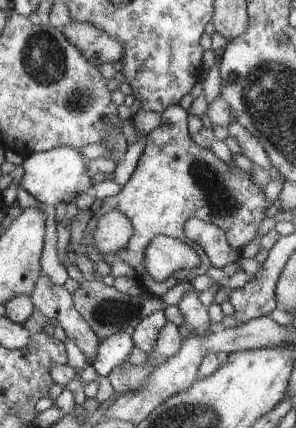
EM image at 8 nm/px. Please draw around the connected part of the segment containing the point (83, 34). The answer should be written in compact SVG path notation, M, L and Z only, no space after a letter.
M71 21L61 28L68 43L73 44L94 66L121 60L123 46L113 36L98 30L93 24Z

